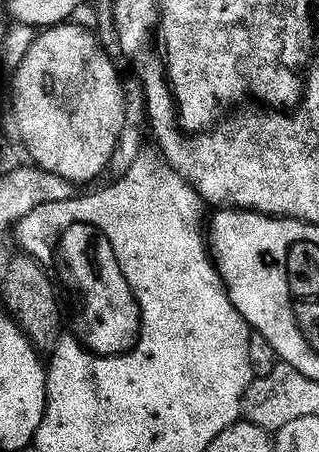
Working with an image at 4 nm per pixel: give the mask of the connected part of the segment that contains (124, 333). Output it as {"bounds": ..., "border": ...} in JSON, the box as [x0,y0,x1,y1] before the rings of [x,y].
{"bounds":[56,224,142,356],"border":[[[73,224],[60,238],[56,264],[62,267],[63,282],[78,299],[72,332],[82,347],[100,356],[116,356],[128,351],[137,340],[142,323],[128,278],[124,278],[124,270],[116,254],[112,254],[112,242],[108,242],[108,238],[91,224]]]}

